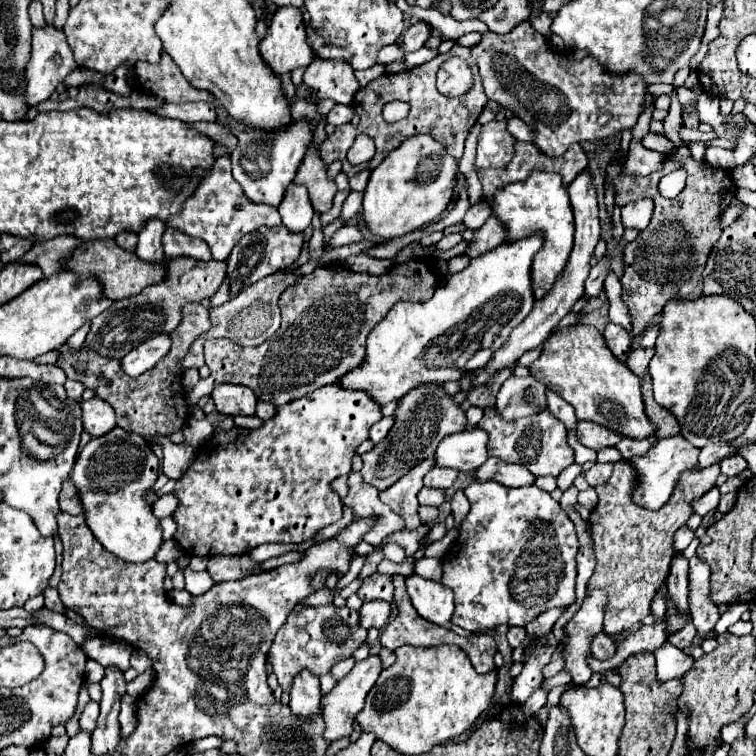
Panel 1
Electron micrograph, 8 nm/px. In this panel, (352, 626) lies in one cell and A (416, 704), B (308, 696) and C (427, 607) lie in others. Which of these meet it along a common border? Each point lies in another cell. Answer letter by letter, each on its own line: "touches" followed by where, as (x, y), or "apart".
A: apart
B: touches (299, 673)
C: apart

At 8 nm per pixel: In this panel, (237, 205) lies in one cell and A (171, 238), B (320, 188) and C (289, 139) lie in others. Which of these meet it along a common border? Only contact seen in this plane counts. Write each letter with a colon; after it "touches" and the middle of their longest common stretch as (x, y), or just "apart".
A: touches (194, 236)
B: apart
C: touches (243, 189)

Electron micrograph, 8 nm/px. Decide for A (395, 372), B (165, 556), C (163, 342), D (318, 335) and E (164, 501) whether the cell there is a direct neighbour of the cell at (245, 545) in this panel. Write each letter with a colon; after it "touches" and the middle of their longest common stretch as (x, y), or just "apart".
A: touches (361, 390)
B: touches (180, 546)
C: apart
D: touches (308, 392)
E: touches (177, 503)

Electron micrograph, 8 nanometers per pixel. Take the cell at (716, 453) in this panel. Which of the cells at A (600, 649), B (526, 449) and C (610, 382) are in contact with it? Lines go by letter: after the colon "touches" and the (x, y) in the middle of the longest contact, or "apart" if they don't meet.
A: apart
B: apart
C: apart

